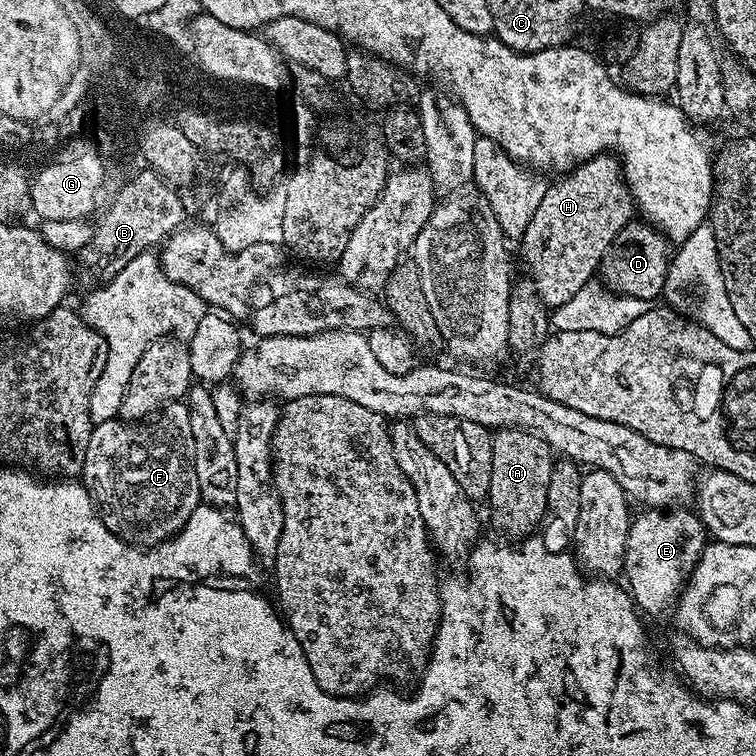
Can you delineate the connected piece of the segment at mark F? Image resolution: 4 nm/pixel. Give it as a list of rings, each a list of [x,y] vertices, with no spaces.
[[[187,403],[163,405],[151,422],[129,422],[117,418],[95,425],[90,434],[90,444],[86,446],[82,483],[96,503],[96,511],[106,530],[113,532],[121,540],[148,542],[153,538],[175,536],[186,526],[190,514],[194,514],[194,510],[202,502],[194,470],[194,439],[191,437]]]

